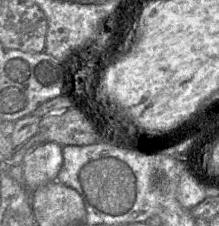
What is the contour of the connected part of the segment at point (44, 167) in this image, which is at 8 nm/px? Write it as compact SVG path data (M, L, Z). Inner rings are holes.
M45 142L35 147L25 155L22 162L25 187L31 192L56 180L62 165L62 146L58 143Z

